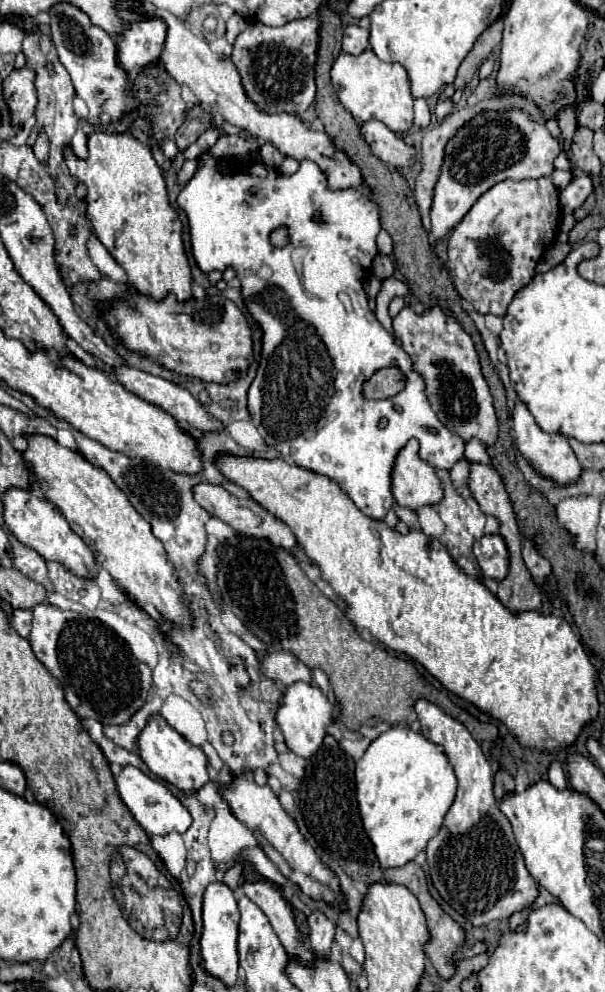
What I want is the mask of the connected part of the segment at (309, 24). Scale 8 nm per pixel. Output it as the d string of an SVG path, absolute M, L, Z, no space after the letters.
M315 17L293 19L281 27L251 23L233 45L233 63L243 77L247 95L265 113L303 113L315 101L315 57L319 21Z

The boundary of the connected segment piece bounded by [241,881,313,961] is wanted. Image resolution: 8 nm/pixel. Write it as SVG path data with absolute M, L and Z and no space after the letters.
M269 881L241 883L241 889L267 915L267 919L271 921L271 925L273 925L277 937L281 939L285 951L291 957L299 957L301 961L311 961L313 953L301 941L301 935L299 935L295 921L293 921L293 911L287 905L287 901L283 899L281 891Z

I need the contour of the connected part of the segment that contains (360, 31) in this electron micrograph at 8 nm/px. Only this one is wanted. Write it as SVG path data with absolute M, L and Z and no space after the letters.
M359 25L345 27L343 33L343 51L351 55L359 55L369 47L369 31Z

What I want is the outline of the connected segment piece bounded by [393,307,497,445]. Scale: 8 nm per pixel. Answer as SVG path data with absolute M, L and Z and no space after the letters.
M405 307L393 319L393 329L403 343L403 349L411 355L415 371L423 375L427 385L425 393L437 417L453 433L459 433L463 441L477 437L483 445L493 445L497 439L497 417L471 337L467 337L443 309L429 309L425 315L417 317L411 307Z

